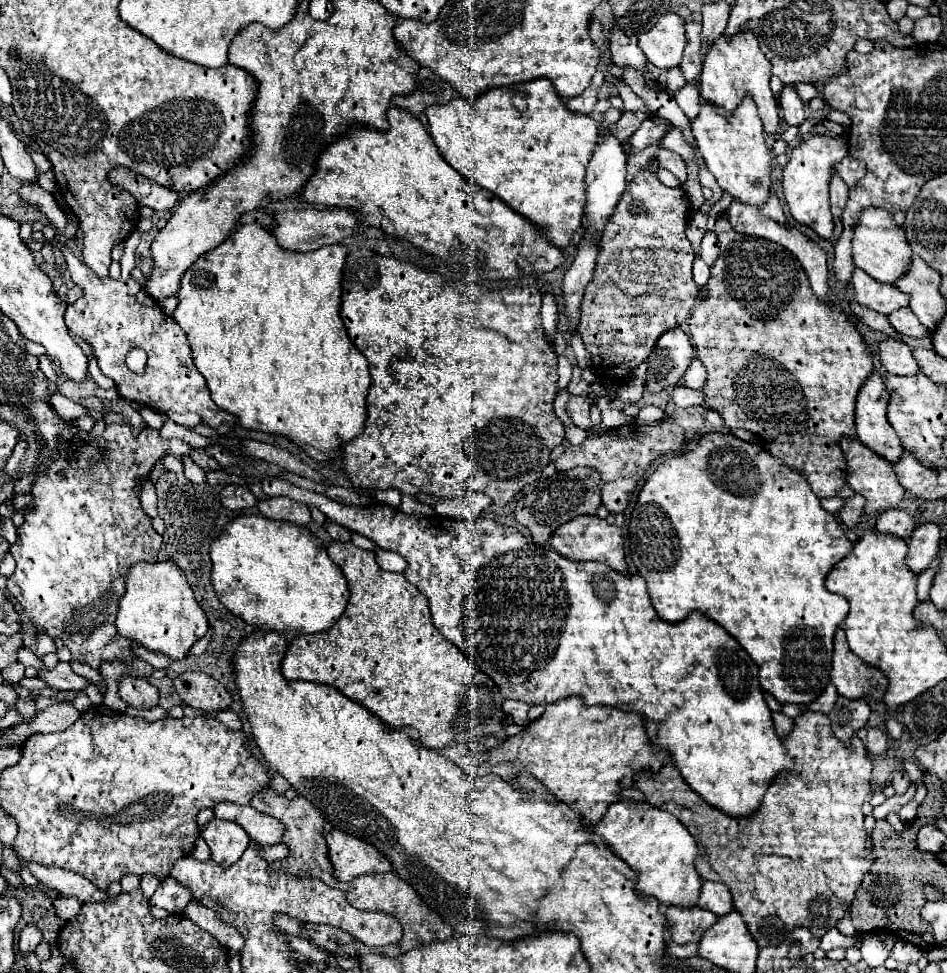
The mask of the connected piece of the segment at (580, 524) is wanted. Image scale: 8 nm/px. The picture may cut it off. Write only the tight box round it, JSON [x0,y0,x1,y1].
[550,516,628,574]

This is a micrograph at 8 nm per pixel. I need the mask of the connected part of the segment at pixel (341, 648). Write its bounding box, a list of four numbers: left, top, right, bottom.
[282,542,502,748]

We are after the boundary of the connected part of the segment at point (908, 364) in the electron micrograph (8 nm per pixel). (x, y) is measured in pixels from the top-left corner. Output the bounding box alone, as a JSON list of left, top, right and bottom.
[880,340,920,376]

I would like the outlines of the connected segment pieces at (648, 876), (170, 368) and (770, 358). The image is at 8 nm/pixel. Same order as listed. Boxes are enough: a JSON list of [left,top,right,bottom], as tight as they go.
[[596,802,702,908],[62,230,238,434],[688,220,874,498]]

